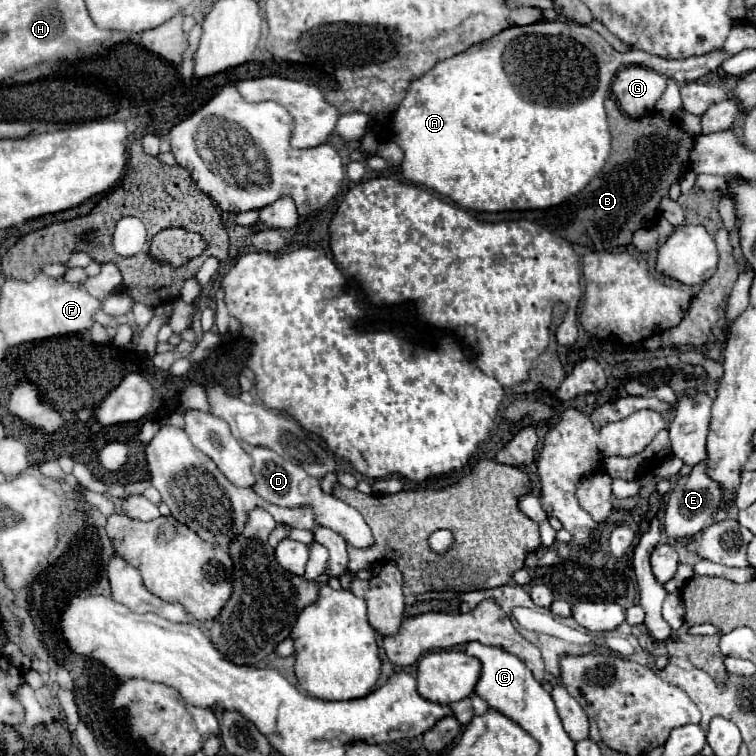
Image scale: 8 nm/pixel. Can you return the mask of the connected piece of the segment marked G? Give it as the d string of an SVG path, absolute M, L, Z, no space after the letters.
M627 66L613 80L613 94L631 118L655 112L655 102L667 87L666 78L645 66Z

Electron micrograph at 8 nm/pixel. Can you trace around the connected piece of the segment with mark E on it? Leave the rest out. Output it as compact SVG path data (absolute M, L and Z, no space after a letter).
M705 462L697 464L693 472L689 476L681 476L671 490L671 498L667 502L663 523L665 534L675 540L691 538L693 534L701 532L705 526L709 526L715 520L715 514L719 512L721 502L723 502L723 490L719 488L717 482L713 482L707 476Z

